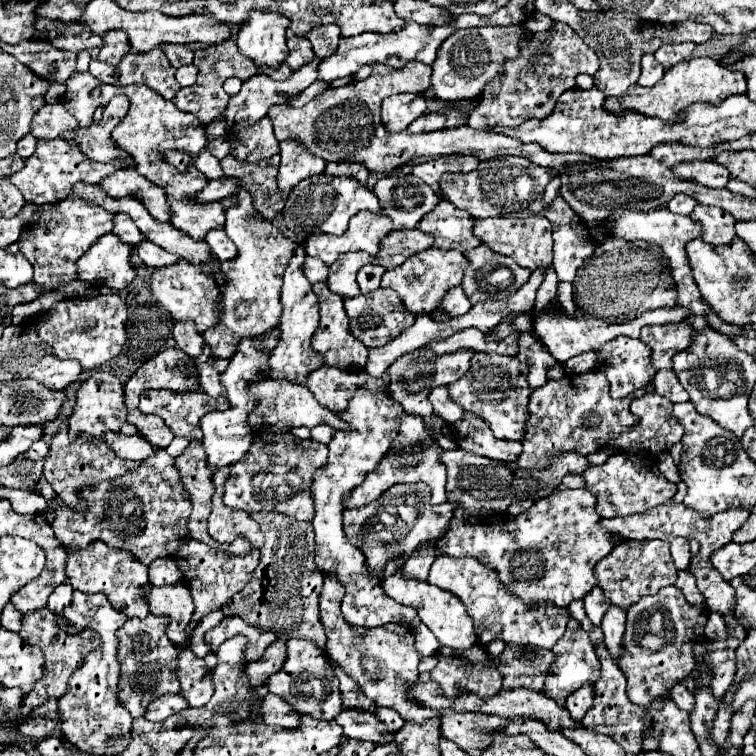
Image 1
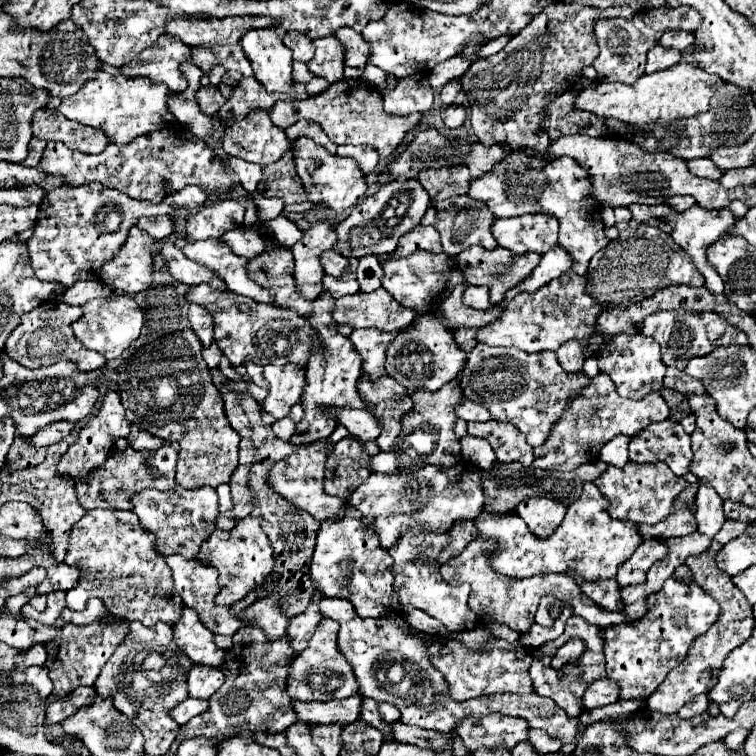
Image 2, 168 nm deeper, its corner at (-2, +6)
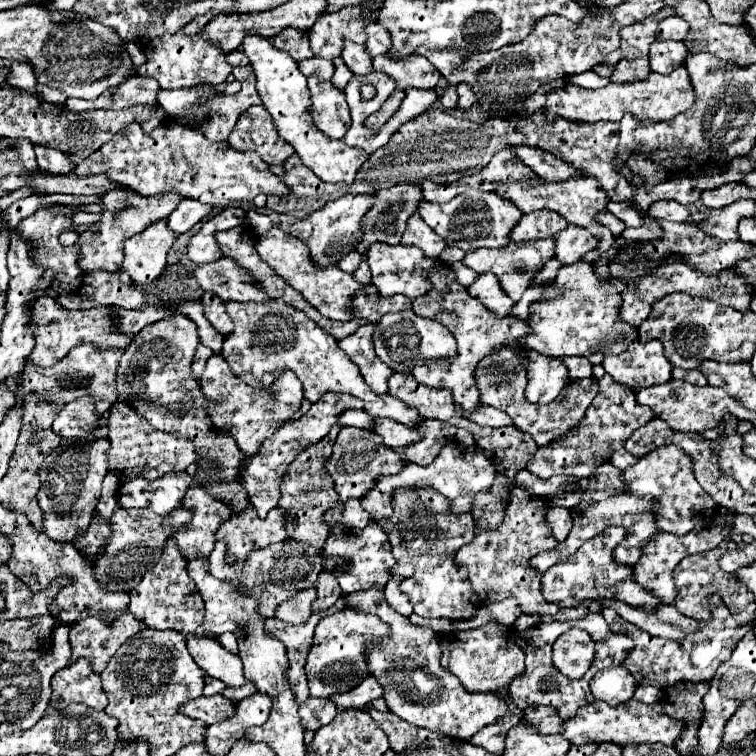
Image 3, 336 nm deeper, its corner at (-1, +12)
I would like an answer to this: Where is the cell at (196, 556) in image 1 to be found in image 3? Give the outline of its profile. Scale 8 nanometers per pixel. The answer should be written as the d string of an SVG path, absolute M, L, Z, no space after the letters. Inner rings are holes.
M252 506L222 524L216 532L216 540L228 544L228 552L238 560L248 556L256 548L264 548L286 538L286 514L282 508L274 508L266 518L260 518Z

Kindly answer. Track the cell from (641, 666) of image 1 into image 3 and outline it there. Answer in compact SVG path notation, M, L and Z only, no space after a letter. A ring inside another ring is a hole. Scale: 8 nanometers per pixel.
M713 594L710 602L714 604L712 620L702 622L700 632L688 634L680 642L656 638L656 636L650 636L648 632L638 632L636 636L632 636L636 640L636 652L632 652L632 656L628 656L628 660L624 660L622 666L634 676L636 684L650 684L664 690L678 682L710 682L714 678L718 666L730 660L738 640L746 632L750 632L754 626L750 626L752 620L744 626L736 624L728 608L722 606L722 600L718 595Z

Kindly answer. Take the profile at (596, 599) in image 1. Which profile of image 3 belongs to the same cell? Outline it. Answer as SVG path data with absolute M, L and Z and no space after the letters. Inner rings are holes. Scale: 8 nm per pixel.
M606 528L602 534L594 536L592 540L584 542L576 554L572 554L566 562L552 566L552 570L544 572L542 576L542 592L544 598L560 608L578 606L584 600L620 600L634 608L644 608L654 612L656 606L662 602L652 590L642 588L634 580L632 566L618 564L614 560L614 548L628 536L626 528Z

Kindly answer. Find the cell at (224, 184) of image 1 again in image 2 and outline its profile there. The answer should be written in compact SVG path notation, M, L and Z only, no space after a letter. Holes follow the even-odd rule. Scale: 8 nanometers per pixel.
M85 184L81 186L81 192L77 192L75 200L77 204L73 206L73 212L75 210L81 212L79 216L37 218L33 226L33 236L27 240L27 250L29 250L35 276L39 280L57 282L65 288L73 286L77 280L97 280L103 262L113 258L113 254L121 248L121 242L125 242L127 232L131 226L137 224L137 218L169 214L171 210L177 210L177 208L201 210L207 204L209 194L201 186L185 186L185 190L171 194L171 198L165 198L159 204L151 204L151 202L133 200L127 194L121 194L101 184Z

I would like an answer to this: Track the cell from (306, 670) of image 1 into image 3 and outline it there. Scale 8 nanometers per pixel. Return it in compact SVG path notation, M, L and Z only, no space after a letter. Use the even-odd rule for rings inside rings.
M342 610L320 620L314 634L314 646L308 654L308 664L306 664L310 696L328 698L356 688L356 684L360 684L370 674L366 666L368 646L372 642L380 642L388 638L388 632L390 626L382 622L376 614L366 614L356 610Z

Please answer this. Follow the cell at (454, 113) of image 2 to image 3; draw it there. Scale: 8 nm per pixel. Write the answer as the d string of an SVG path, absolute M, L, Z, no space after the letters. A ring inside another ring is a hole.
M458 84L456 88L458 88L458 108L468 110L476 102L476 96L474 96L472 88L468 84Z

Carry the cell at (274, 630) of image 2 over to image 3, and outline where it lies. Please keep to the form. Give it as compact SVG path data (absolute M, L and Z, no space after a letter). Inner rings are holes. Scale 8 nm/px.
M316 588L298 592L292 600L280 604L280 610L276 610L276 618L288 624L300 624L306 622L308 616L312 614L312 604L316 600Z

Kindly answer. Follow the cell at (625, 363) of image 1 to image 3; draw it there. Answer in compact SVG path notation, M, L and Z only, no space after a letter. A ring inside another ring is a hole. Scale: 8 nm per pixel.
M634 342L626 352L604 358L604 370L618 382L628 384L632 390L664 384L672 380L672 364L664 356L660 342Z

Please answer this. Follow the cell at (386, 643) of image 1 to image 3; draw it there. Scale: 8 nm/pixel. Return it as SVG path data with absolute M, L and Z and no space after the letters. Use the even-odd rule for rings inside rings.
M370 588L364 592L348 594L348 600L352 600L348 608L380 614L380 618L392 628L388 640L382 640L380 644L372 644L372 648L368 648L370 674L376 676L376 680L382 684L384 700L390 712L418 728L442 732L458 740L468 740L480 728L492 724L504 714L504 700L496 700L496 694L464 690L460 680L440 666L438 634L426 626L412 626L408 618L388 605L384 591Z

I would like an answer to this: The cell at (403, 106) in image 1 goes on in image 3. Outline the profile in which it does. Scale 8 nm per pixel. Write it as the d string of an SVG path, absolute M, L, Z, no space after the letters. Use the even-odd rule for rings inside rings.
M380 54L372 62L374 62L374 70L386 72L388 76L392 76L400 90L408 86L430 90L430 88L436 88L440 80L440 72L426 58L416 54L402 60L394 60L390 56Z

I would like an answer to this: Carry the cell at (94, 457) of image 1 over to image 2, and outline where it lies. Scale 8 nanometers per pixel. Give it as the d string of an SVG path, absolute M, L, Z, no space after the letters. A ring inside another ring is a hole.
M117 438L115 448L109 450L105 466L91 470L85 478L77 480L75 484L77 500L85 510L91 510L91 508L129 510L131 506L129 498L137 490L141 488L169 490L169 486L175 486L175 462L177 462L177 452L171 446L159 448L155 452L135 450L133 446L129 446L129 442L125 442L125 438Z

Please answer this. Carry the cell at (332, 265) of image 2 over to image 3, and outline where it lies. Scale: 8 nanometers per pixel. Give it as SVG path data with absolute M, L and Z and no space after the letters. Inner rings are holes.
M352 250L348 256L344 256L344 258L342 258L340 262L336 262L336 264L340 264L340 268L344 268L344 272L354 272L354 270L358 270L362 258L364 258L364 254Z

